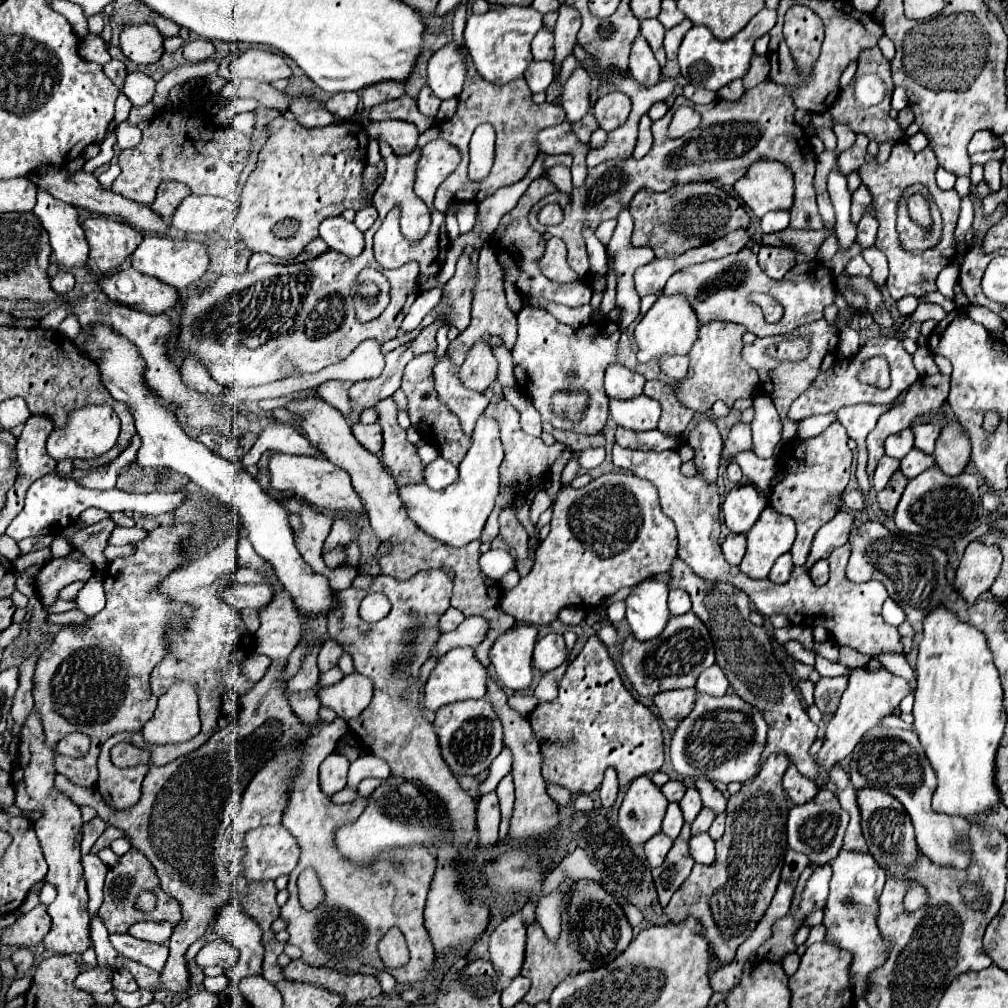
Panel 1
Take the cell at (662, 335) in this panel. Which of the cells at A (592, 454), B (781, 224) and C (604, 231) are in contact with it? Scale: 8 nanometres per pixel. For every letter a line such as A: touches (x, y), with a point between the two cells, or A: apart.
A: apart
B: apart
C: apart

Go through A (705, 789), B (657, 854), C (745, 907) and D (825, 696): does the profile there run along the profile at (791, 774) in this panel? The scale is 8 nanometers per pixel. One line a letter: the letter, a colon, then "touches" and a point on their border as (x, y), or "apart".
A: apart
B: apart
C: touches (782, 781)
D: apart

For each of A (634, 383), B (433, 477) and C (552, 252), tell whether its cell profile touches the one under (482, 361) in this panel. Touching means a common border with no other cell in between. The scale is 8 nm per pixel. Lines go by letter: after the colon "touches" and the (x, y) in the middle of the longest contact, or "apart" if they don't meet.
A: apart
B: apart
C: apart

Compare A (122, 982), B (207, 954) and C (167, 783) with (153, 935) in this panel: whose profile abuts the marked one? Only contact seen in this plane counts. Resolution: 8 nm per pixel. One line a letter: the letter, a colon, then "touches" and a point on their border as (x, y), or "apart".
A: apart
B: apart
C: touches (171, 934)

